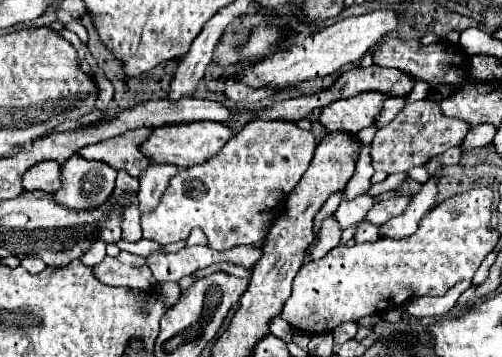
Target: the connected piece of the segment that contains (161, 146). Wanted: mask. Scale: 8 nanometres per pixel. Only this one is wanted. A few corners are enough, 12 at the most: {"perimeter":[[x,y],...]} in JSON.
{"perimeter":[[222,122],[154,128],[142,152],[192,168],[218,156],[234,130]]}

